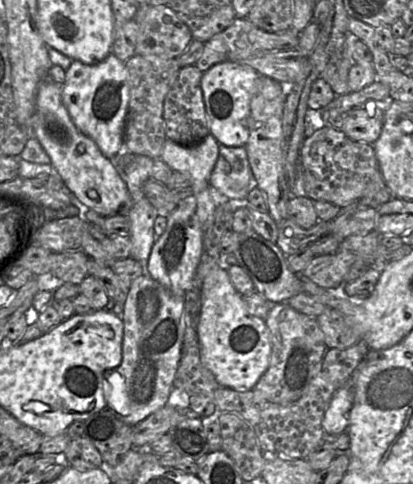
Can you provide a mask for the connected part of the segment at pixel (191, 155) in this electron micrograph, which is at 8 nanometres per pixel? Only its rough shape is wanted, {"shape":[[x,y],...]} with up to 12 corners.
{"shape":[[210,134],[192,146],[170,139],[161,159],[191,180],[204,232],[214,221],[210,176],[219,143]]}

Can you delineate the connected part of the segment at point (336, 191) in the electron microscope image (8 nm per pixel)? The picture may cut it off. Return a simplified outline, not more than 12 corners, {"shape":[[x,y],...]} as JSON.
{"shape":[[323,127],[300,149],[305,196],[345,207],[383,188],[374,148]]}

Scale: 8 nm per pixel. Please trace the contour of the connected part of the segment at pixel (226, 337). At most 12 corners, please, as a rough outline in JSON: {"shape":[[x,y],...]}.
{"shape":[[228,271],[203,281],[203,365],[224,387],[253,390],[269,366],[266,322]]}

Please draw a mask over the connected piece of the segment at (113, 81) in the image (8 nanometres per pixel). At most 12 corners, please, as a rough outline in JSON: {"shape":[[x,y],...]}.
{"shape":[[72,60],[62,101],[109,159],[124,148],[125,63]]}

